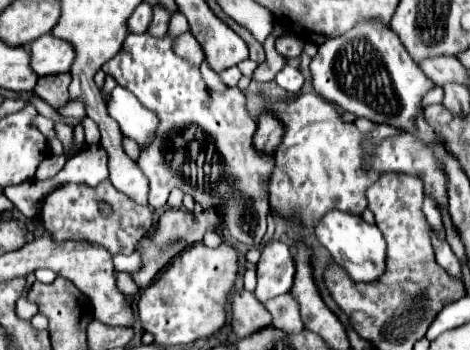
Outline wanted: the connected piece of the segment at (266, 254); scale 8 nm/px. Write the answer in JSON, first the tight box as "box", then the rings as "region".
{"box":[254,241,294,301],"region":[[[274,241],[262,249],[258,261],[258,285],[254,295],[258,301],[284,295],[294,283],[294,257],[286,243]]]}

